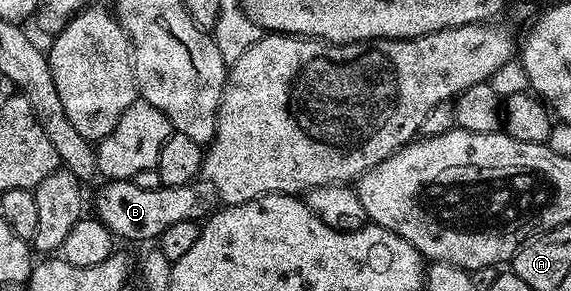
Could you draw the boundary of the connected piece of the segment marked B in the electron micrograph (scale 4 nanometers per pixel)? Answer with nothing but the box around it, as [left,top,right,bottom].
[96,179,215,240]

